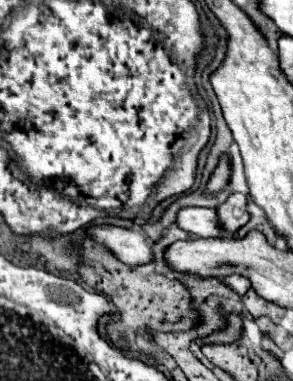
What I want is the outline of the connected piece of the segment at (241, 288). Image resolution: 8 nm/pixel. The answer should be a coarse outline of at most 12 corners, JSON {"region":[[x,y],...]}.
{"region":[[226,276],[224,282],[232,292],[244,296],[250,288],[240,276]]}

